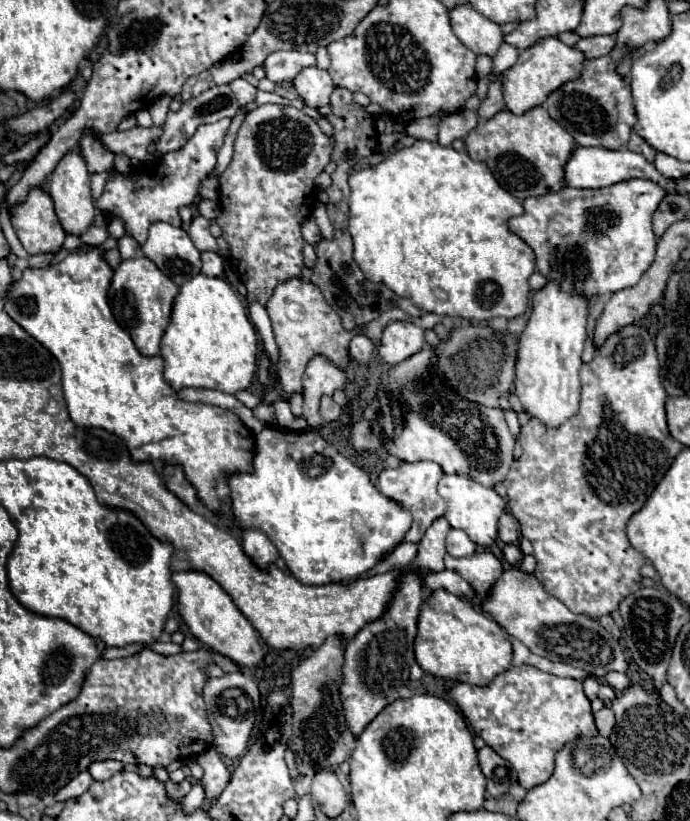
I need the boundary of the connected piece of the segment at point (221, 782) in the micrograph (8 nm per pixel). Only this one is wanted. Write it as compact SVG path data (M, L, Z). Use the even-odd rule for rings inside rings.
M208 749L198 757L198 765L204 769L204 777L200 779L200 783L204 785L206 797L208 799L216 799L216 795L220 795L230 779L230 769L224 765L222 757L214 751Z

